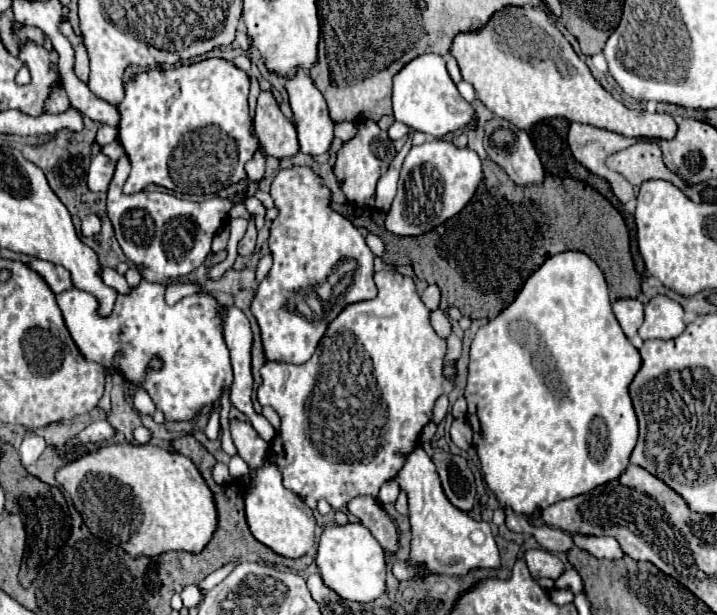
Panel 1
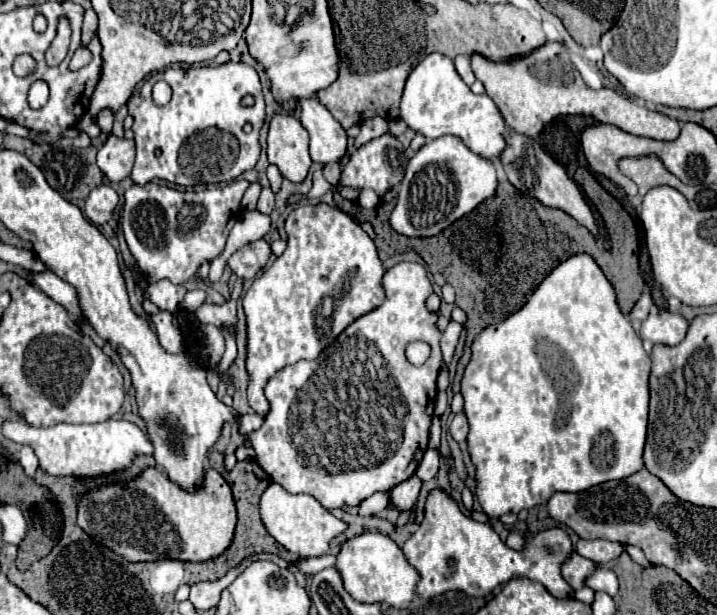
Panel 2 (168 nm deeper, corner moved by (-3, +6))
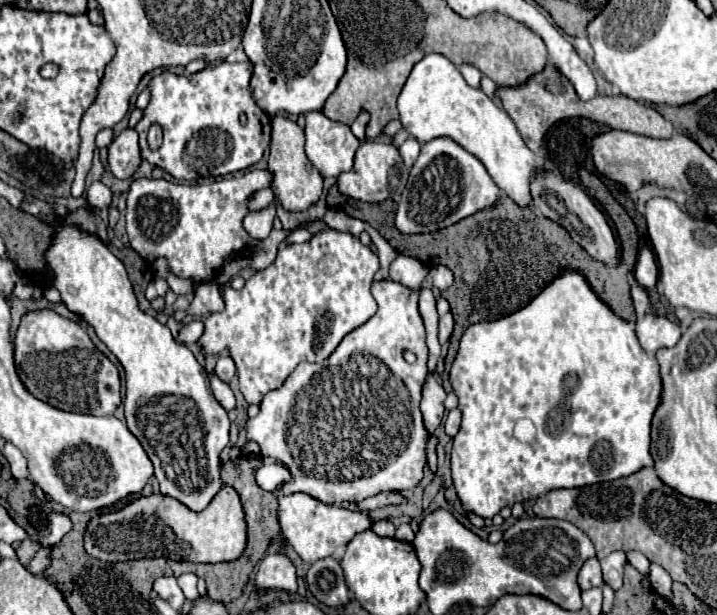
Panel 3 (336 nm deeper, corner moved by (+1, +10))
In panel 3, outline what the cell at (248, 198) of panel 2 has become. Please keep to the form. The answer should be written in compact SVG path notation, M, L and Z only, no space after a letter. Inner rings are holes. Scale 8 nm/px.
M282 115L272 117L268 171L272 173L272 191L276 193L278 201L286 211L302 211L308 209L314 201L318 201L322 193L322 177L304 153L304 129Z

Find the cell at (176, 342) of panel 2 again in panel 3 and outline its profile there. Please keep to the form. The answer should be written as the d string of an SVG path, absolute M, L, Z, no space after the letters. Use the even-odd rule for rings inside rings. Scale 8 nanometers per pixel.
M193 321L188 325L182 323L177 336L174 337L174 340L178 344L196 342L200 338L200 335L202 335L203 330L204 325L202 321Z

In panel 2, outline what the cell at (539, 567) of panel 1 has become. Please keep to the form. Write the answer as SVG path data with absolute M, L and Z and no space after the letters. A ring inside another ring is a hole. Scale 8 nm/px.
M574 553L572 559L570 559L566 565L562 565L562 575L564 575L564 579L572 585L572 589L578 591L578 589L582 589L582 587L586 585L586 579L588 579L596 569L598 569L598 563L596 563L596 561L586 559L586 557Z

